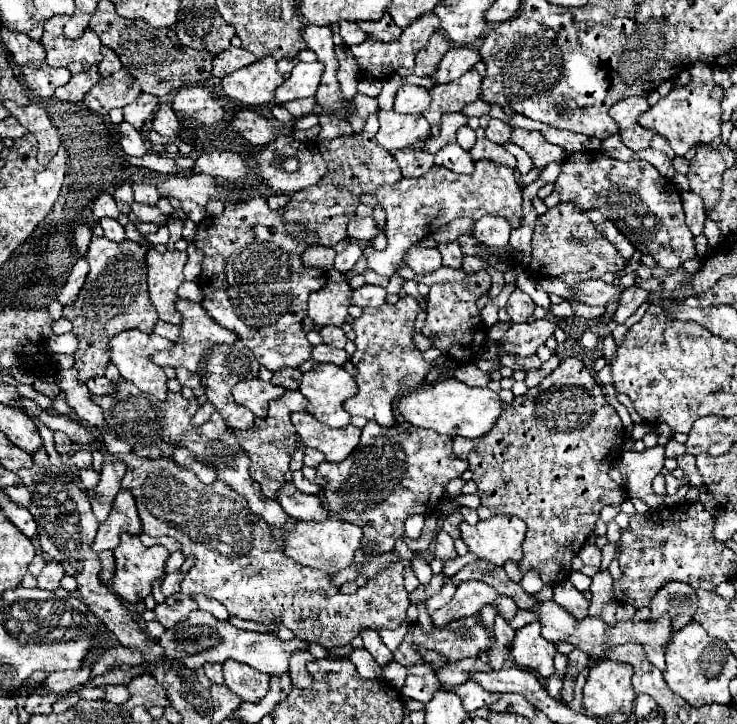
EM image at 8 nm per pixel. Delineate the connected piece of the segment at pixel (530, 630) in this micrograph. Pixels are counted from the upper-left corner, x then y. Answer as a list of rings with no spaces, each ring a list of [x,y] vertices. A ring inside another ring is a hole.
[[[538,621],[528,623],[516,631],[510,653],[520,667],[534,669],[544,679],[554,673],[552,659],[556,655],[556,645],[546,641],[540,635],[540,623]]]

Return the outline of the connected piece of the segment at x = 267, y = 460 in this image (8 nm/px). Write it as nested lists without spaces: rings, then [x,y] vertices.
[[[284,391],[284,395],[276,401],[270,403],[268,407],[268,415],[264,419],[256,419],[254,427],[248,431],[236,431],[240,445],[244,445],[246,453],[250,455],[250,477],[260,483],[262,493],[268,499],[274,499],[278,495],[278,489],[284,485],[284,473],[288,471],[292,453],[296,451],[296,429],[290,423],[290,413],[292,411],[302,411],[306,409],[308,401],[304,399],[304,395],[300,391]]]

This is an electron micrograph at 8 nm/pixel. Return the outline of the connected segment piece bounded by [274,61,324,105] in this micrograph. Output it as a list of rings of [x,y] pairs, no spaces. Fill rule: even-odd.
[[[314,61],[314,63],[298,63],[292,69],[290,77],[276,89],[274,105],[284,105],[288,101],[314,97],[316,87],[320,85],[322,71],[324,69],[320,67],[318,61]]]

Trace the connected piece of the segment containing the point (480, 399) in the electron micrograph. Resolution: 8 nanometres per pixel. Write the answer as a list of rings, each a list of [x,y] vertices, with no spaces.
[[[450,377],[450,379],[442,379],[436,381],[430,387],[422,387],[416,389],[414,393],[406,395],[400,399],[400,413],[402,417],[416,425],[416,427],[424,427],[424,429],[434,429],[442,435],[462,435],[468,439],[476,439],[486,435],[488,431],[492,431],[492,427],[496,425],[500,413],[502,413],[502,401],[498,397],[498,393],[480,387],[468,387],[466,383]]]

